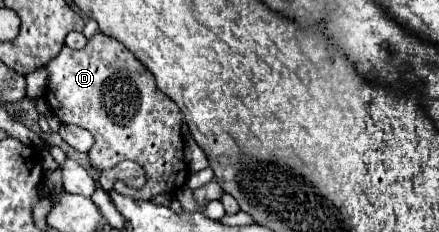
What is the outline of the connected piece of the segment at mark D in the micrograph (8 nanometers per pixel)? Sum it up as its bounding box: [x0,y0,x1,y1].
[46,35,190,199]

